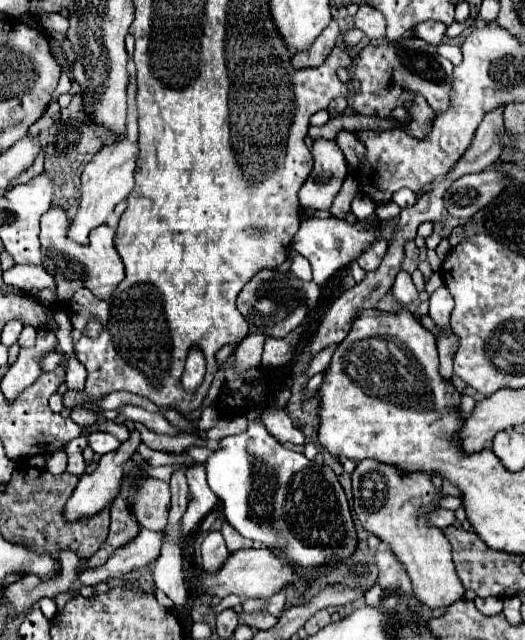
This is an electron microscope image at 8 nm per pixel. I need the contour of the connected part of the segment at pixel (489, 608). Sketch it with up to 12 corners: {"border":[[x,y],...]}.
{"border":[[478,598],[474,604],[484,616],[502,612],[502,598]]}

